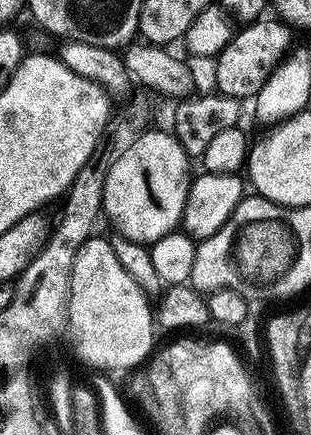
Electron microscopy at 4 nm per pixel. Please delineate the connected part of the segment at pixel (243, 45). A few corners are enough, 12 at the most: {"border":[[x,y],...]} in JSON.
{"border":[[261,17],[215,56],[216,87],[255,96],[288,48],[289,24]]}

